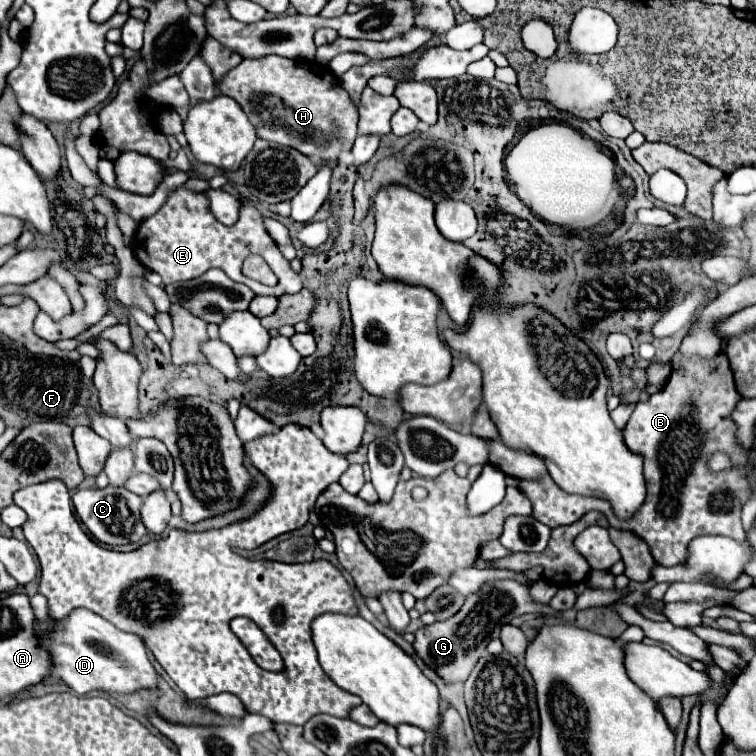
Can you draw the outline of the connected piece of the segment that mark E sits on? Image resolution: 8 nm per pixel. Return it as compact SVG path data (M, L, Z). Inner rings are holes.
M185 188L171 192L161 210L141 222L131 248L145 268L157 272L163 278L163 284L193 280L205 274L209 268L221 268L231 280L249 286L257 296L295 294L303 288L299 276L291 268L291 262L283 258L279 246L269 236L263 212L259 212L255 206L241 204L239 220L233 226L225 226L209 212L209 202L203 194L189 192ZM249 254L259 254L265 258L265 262L279 278L277 286L265 286L241 272L241 266Z

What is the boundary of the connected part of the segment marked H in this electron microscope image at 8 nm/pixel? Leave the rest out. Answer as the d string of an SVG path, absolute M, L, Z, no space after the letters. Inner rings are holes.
M277 54L263 56L259 60L243 60L239 66L229 70L227 76L223 76L223 80L219 82L219 90L221 94L231 96L235 102L239 102L239 106L243 108L243 112L249 116L251 124L255 126L259 138L297 148L299 152L315 160L323 160L323 162L337 160L339 152L349 150L355 140L357 118L359 118L357 108L351 104L349 94L341 88L339 78L329 68L325 70L317 62L305 64L303 60L291 60ZM333 124L337 124L341 130L339 138L335 136Z

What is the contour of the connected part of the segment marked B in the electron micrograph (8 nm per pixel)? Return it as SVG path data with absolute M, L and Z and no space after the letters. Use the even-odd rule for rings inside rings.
M675 352L673 356L673 372L665 386L651 394L649 400L637 402L635 410L623 430L625 444L633 450L645 456L643 472L645 472L645 482L647 482L647 498L645 504L639 508L639 512L629 518L629 520L619 520L611 512L611 506L607 500L599 498L589 498L589 496L575 496L563 492L551 476L543 476L539 482L519 482L519 490L531 500L533 506L533 516L543 522L549 528L557 526L567 526L577 522L585 512L589 510L601 510L607 516L607 522L617 528L617 530L627 530L643 538L657 564L663 566L675 566L679 564L685 554L687 554L687 544L701 534L721 534L721 536L731 536L735 540L745 540L746 534L742 527L741 509L747 502L747 496L751 496L751 488L747 482L747 464L749 456L753 454L753 448L745 448L739 444L735 432L735 422L731 420L731 412L735 410L735 404L741 400L739 392L735 390L733 374L729 368L729 358L725 352L719 352L711 358L701 358L701 356L683 356L681 352ZM723 452L733 460L733 468L727 472L713 472L707 466L707 460L715 454Z

